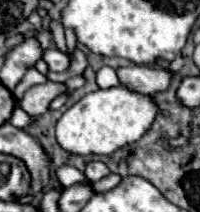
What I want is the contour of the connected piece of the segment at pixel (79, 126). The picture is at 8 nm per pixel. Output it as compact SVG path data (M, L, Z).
M118 85L112 89L98 89L84 95L72 105L56 123L56 139L60 147L72 155L110 155L128 143L138 141L152 125L158 107L150 95L140 95Z

